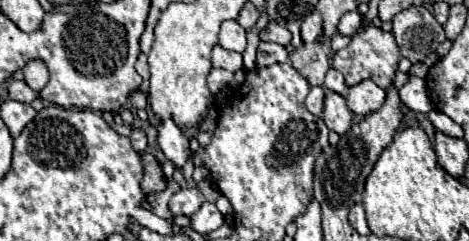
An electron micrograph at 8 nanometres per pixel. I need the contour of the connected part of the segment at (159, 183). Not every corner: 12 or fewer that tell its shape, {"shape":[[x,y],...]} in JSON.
{"shape":[[142,153],[144,195],[164,191],[166,179],[156,157]]}

